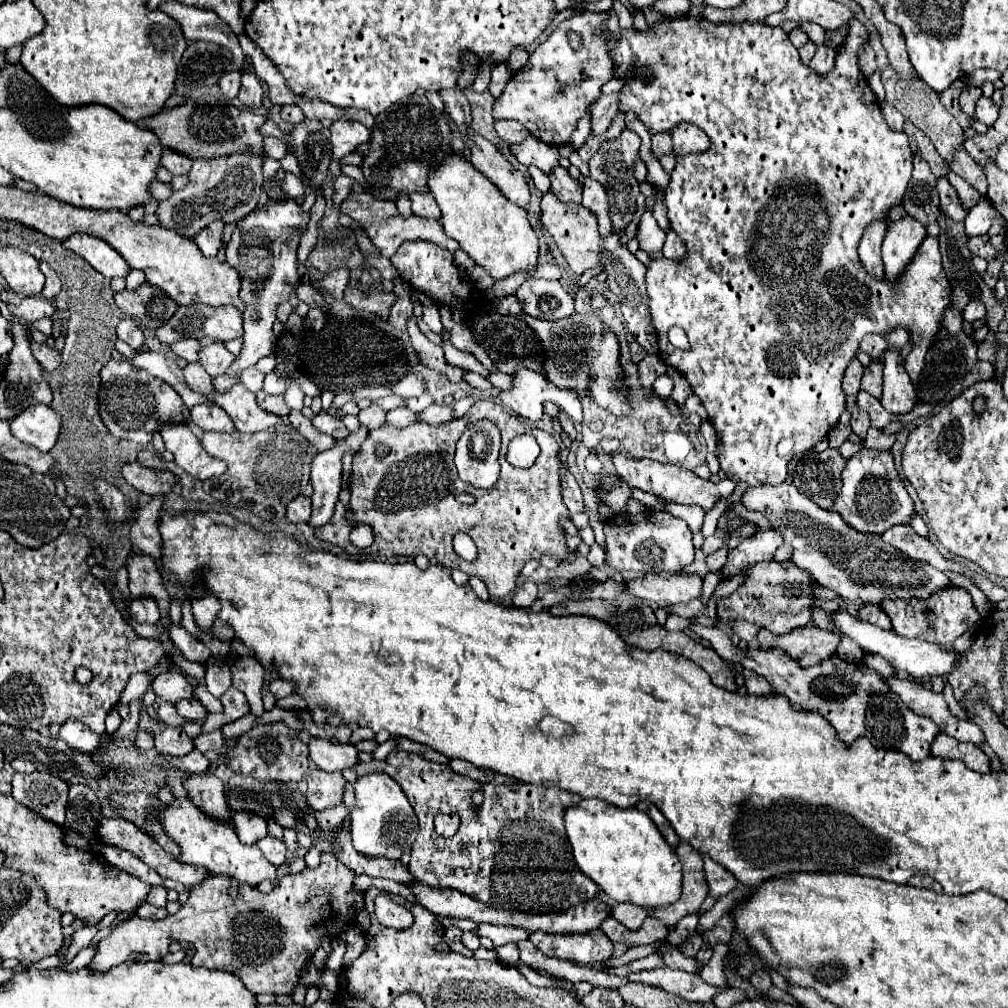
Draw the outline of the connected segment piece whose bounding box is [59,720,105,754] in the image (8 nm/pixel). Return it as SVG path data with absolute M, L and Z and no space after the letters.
M67 720L59 730L59 738L63 738L69 746L75 746L75 750L83 750L87 754L93 754L103 744L105 734L103 736L95 734L87 726L83 726L81 722Z

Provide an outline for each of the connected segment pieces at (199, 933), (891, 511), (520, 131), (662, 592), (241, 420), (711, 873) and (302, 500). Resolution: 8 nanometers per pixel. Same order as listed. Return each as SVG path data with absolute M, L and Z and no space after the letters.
M321 854L321 864L313 870L305 868L299 874L285 874L283 878L279 878L279 884L269 894L261 894L257 888L241 884L239 894L231 898L227 894L231 878L209 876L199 886L193 886L187 904L183 904L177 914L167 916L163 920L143 920L139 916L131 916L123 920L107 938L101 940L101 946L97 946L99 950L91 962L91 968L95 968L97 972L109 970L129 960L131 954L137 954L137 962L157 962L169 952L171 942L187 942L195 948L195 954L191 958L191 964L195 968L205 966L209 970L231 972L253 994L259 994L259 992L289 994L299 984L299 974L303 966L313 958L315 950L321 944L321 938L327 938L327 940L335 938L341 926L353 924L355 916L361 912L363 894L353 892L353 878L355 878L355 872L349 870L333 854Z
M861 448L855 456L851 456L841 472L841 492L831 504L831 512L837 512L853 530L863 534L883 534L891 526L909 524L915 512L915 504L905 490L905 484L895 470L891 450L871 450Z
M497 120L495 130L505 144L521 144L529 136L529 130L513 120Z
M659 572L659 574L643 574L631 580L625 580L627 594L657 602L657 604L679 604L689 602L701 596L701 578L695 574L671 574L671 572Z
M235 384L231 390L225 392L213 388L213 392L205 394L205 398L223 408L233 420L235 428L243 432L259 432L267 426L277 426L279 422L283 422L279 416L265 412L257 404L255 394L249 392L243 384Z
M703 856L703 860L705 860L705 876L707 876L707 882L709 882L709 894L713 898L719 898L719 896L735 890L735 886L739 882L733 878L733 874L727 868L719 866L717 862L713 862L707 856Z
M301 494L287 504L287 514L285 514L285 518L287 518L289 522L293 522L293 524L307 522L309 516L311 516L311 500L309 500L307 496Z

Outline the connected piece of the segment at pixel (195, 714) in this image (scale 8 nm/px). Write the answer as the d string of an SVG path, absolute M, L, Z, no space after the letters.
M191 700L191 702L177 702L177 712L189 720L189 722L195 722L195 720L203 720L207 716L207 710L201 702L197 700Z

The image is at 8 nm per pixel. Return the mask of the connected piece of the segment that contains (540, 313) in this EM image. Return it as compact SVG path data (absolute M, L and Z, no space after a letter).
M531 278L517 288L515 296L521 308L539 320L559 320L573 314L573 294L559 280Z

